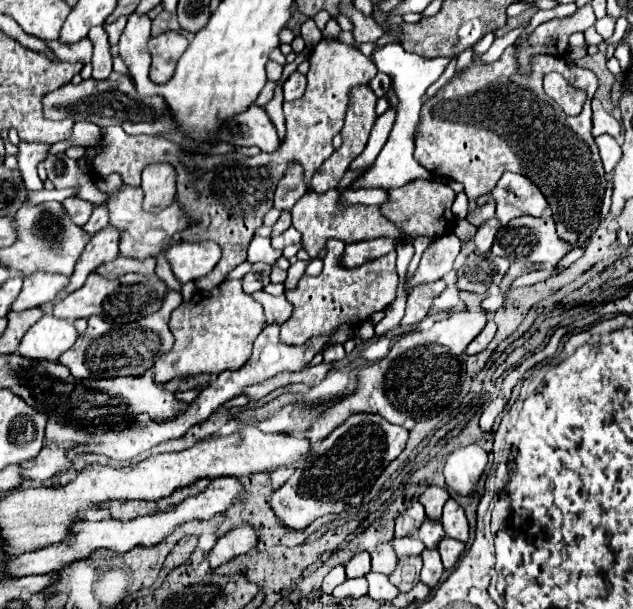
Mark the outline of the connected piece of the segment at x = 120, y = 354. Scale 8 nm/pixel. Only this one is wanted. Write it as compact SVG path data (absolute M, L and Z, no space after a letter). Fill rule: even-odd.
M170 290L164 298L164 304L158 312L152 316L146 316L144 320L130 322L130 324L110 324L104 322L100 316L92 316L88 320L88 328L84 334L78 336L76 344L60 356L60 364L68 366L70 374L74 378L112 378L122 374L136 374L140 370L150 370L154 362L166 354L174 338L168 330L168 318L174 308L182 304L182 294L176 290Z

